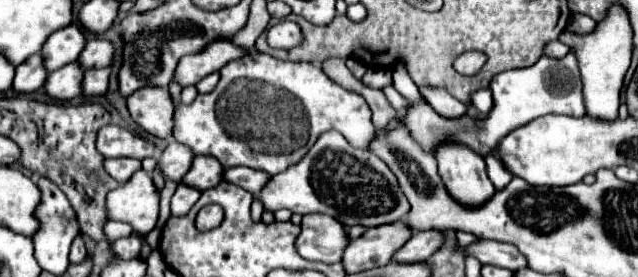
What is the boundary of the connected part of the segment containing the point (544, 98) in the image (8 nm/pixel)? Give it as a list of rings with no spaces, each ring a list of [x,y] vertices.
[[[569,52],[565,58],[553,59],[543,56],[537,64],[529,68],[517,68],[507,70],[491,78],[489,90],[493,94],[493,108],[483,118],[471,118],[465,114],[463,118],[443,118],[441,114],[435,114],[431,106],[419,96],[415,82],[407,74],[407,70],[401,64],[390,67],[392,73],[392,85],[395,90],[409,102],[409,106],[403,110],[403,116],[399,120],[399,126],[407,126],[409,134],[427,150],[429,154],[435,152],[435,146],[439,142],[447,142],[447,138],[455,138],[455,142],[463,142],[475,154],[487,156],[497,148],[501,138],[505,138],[511,130],[547,114],[565,114],[565,116],[585,116],[583,106],[583,94],[581,94],[581,78],[577,68],[577,58],[573,52]]]

